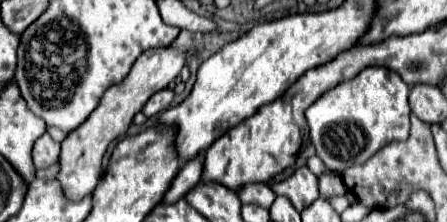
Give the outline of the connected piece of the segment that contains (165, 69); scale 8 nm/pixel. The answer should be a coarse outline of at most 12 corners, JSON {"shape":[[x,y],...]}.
{"shape":[[145,51],[61,143],[59,179],[71,199],[93,193],[111,141],[187,55]]}

